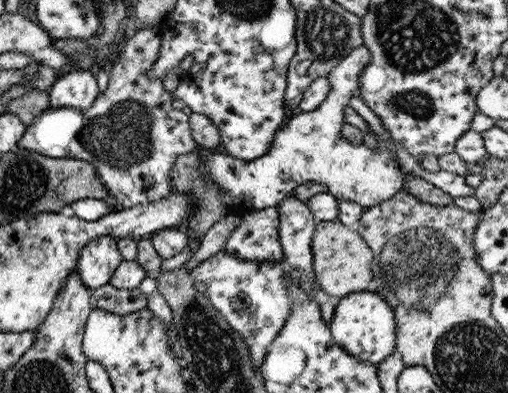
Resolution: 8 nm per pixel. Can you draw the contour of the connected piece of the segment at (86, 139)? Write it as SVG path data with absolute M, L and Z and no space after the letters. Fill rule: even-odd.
M159 27L132 30L126 45L121 51L117 51L108 66L110 76L108 87L99 93L92 106L89 109L72 107L46 109L30 126L27 126L24 137L18 142L17 147L32 150L49 158L89 162L98 171L104 189L126 209L168 196L173 190L171 173L177 159L199 149L199 144L192 138L188 115L184 110L178 111L172 107L172 95L164 89L161 75L157 75L153 68L158 60L162 35Z

